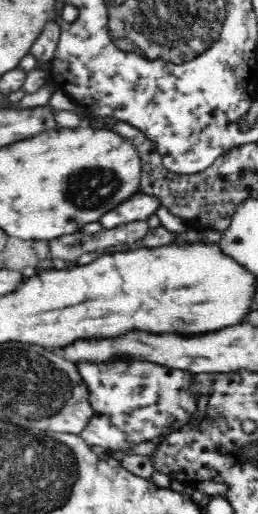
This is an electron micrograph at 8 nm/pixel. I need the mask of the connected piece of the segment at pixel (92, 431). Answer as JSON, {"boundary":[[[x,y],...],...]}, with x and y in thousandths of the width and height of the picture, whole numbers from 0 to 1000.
{"boundary":[[[419,702],[407,706],[310,706],[295,710],[310,720],[322,745],[349,765],[345,780],[364,804],[310,842],[318,854],[345,866],[391,866],[419,877],[473,877],[519,870],[554,856],[593,856],[628,844],[682,839],[725,825],[760,804],[767,776],[736,767],[733,749],[744,747],[748,728],[702,718],[659,718],[636,710],[597,710],[562,702]]]}

